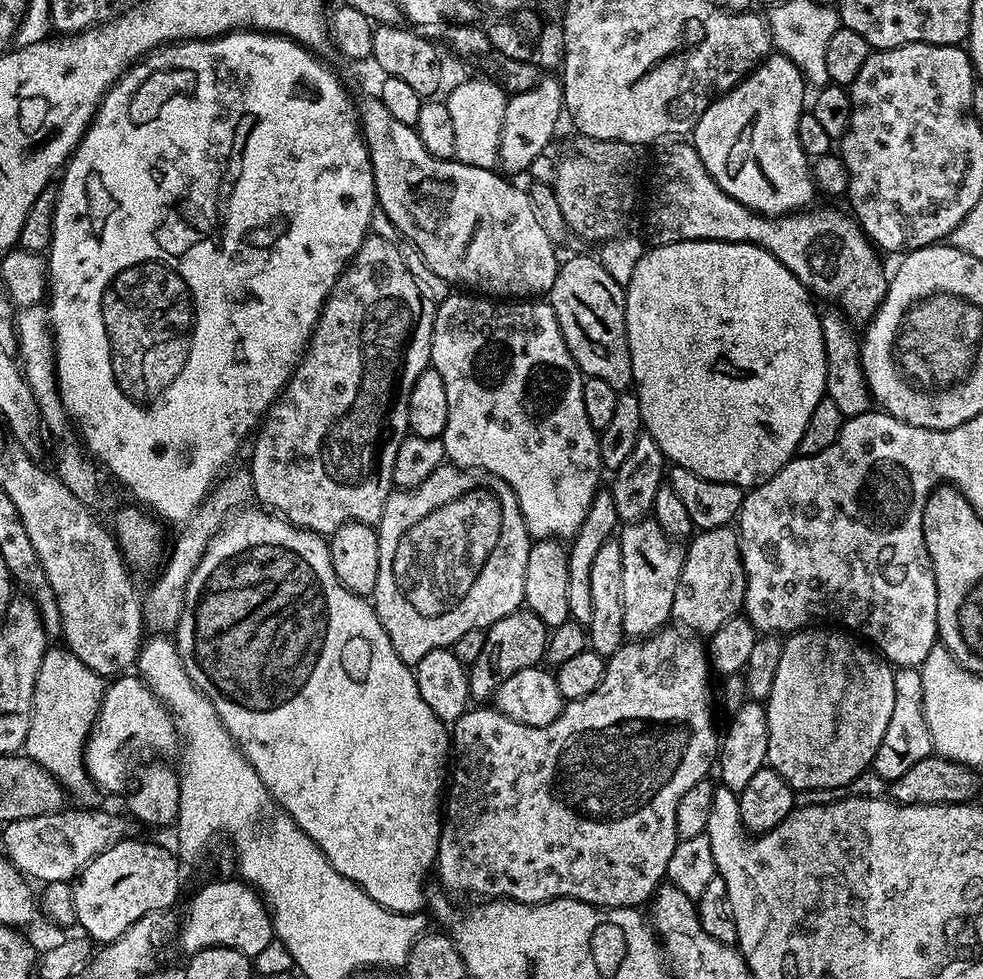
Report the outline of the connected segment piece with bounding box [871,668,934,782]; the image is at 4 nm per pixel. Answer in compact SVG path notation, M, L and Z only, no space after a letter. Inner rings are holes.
M896 668L895 673L894 711L890 714L890 726L886 726L886 734L882 734L882 746L878 746L878 754L873 758L871 767L871 771L885 782L902 778L902 774L909 773L918 766L918 762L934 752L920 673L914 668Z

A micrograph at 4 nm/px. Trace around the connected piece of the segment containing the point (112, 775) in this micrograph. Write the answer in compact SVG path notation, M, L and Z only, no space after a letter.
M117 675L107 685L100 712L84 748L84 764L89 778L104 794L120 791L123 793L141 765L153 758L167 757L164 756L167 752L172 752L175 748L177 751L178 748L174 717L139 675L130 675Z

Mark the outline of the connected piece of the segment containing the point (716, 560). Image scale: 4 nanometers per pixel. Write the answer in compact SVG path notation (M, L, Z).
M735 527L697 531L686 544L682 574L674 594L672 620L681 629L707 638L727 620L741 615L745 594L746 574L740 561L740 537Z

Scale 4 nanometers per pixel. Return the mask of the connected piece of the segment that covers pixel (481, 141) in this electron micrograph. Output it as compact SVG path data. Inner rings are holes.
M483 79L468 80L446 96L450 119L454 122L455 159L470 166L492 166L500 159L500 131L508 96L495 80Z

